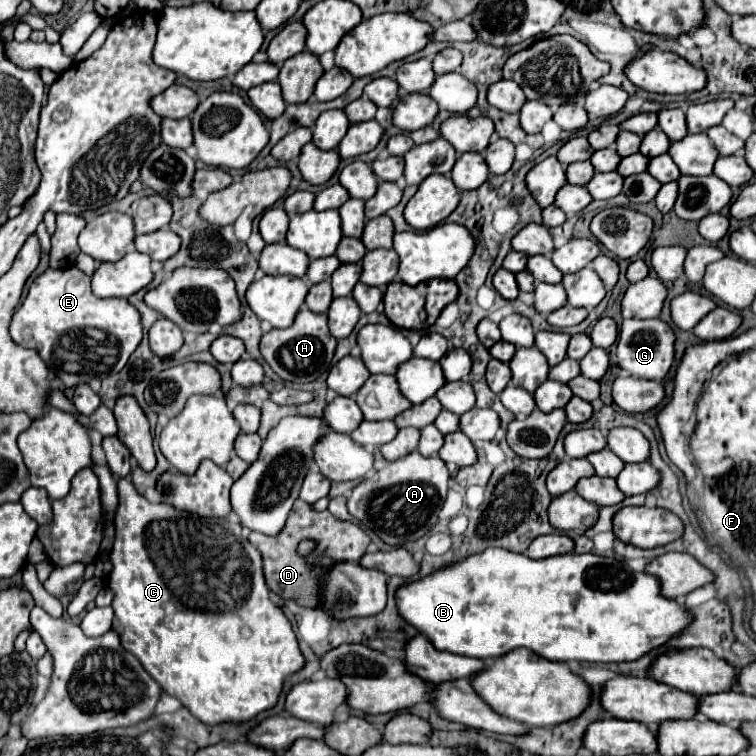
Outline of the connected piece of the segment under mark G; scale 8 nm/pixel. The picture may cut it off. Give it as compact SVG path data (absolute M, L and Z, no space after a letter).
M624 319L620 327L620 335L618 335L616 355L618 355L618 365L621 370L616 379L636 377L636 379L662 381L674 363L674 341L676 341L674 331L662 319L648 319L648 321Z

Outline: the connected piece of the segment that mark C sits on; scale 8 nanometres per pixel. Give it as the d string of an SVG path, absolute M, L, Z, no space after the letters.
M120 479L118 481L118 497L120 497L120 505L116 511L116 539L114 539L114 547L110 553L110 561L112 561L112 571L108 575L108 585L114 589L114 625L112 629L116 629L122 637L122 645L126 645L126 651L130 651L132 655L136 655L140 659L140 663L144 665L144 669L154 677L154 681L170 695L178 697L182 701L184 707L190 709L192 715L196 715L200 721L204 721L206 725L220 725L220 723L244 723L254 719L258 713L272 709L278 703L278 697L282 693L282 685L284 679L294 675L296 671L300 671L306 663L304 655L300 653L292 623L288 621L288 617L284 615L284 611L270 599L270 591L266 589L266 579L264 579L264 571L262 571L262 555L260 551L242 537L242 527L238 523L232 523L228 519L206 519L194 513L186 513L180 511L172 505L166 503L156 503L152 505L146 497L142 497L134 485L130 481Z

